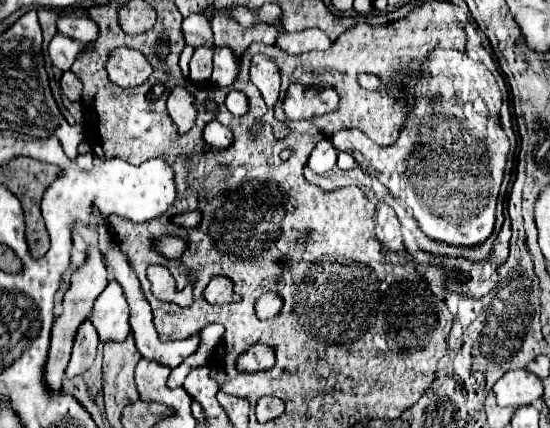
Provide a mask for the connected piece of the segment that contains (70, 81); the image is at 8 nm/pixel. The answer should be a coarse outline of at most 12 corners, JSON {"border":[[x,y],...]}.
{"border":[[70,70],[60,79],[60,89],[70,101],[80,101],[82,82]]}

